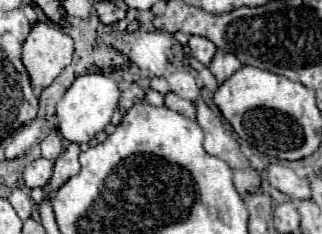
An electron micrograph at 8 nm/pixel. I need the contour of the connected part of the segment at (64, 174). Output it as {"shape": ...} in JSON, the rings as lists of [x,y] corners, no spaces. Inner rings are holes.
{"shape":[[[71,143],[63,153],[61,157],[57,157],[55,161],[55,169],[53,169],[53,177],[49,181],[49,189],[55,193],[69,177],[77,175],[79,173],[79,145],[77,143]]]}

